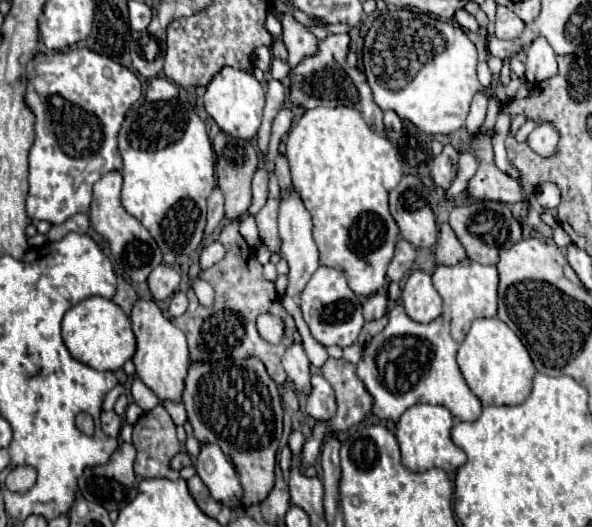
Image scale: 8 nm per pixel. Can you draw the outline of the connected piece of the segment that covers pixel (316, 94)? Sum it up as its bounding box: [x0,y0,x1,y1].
[289,34,383,132]

